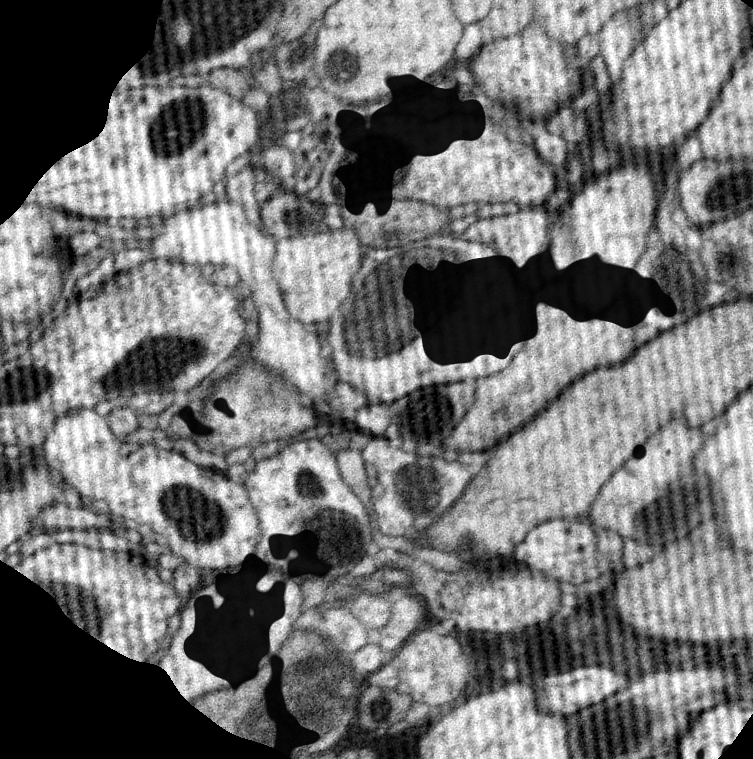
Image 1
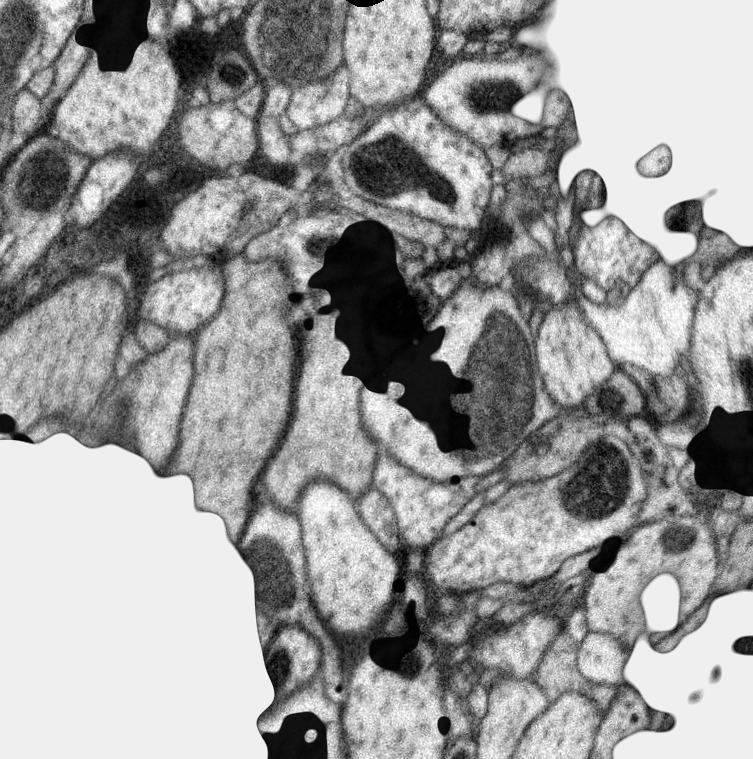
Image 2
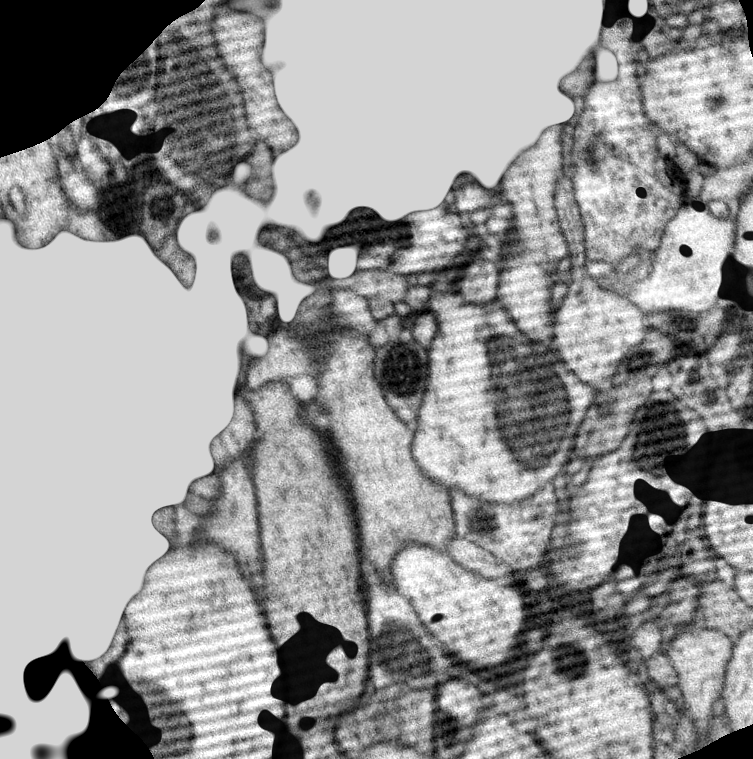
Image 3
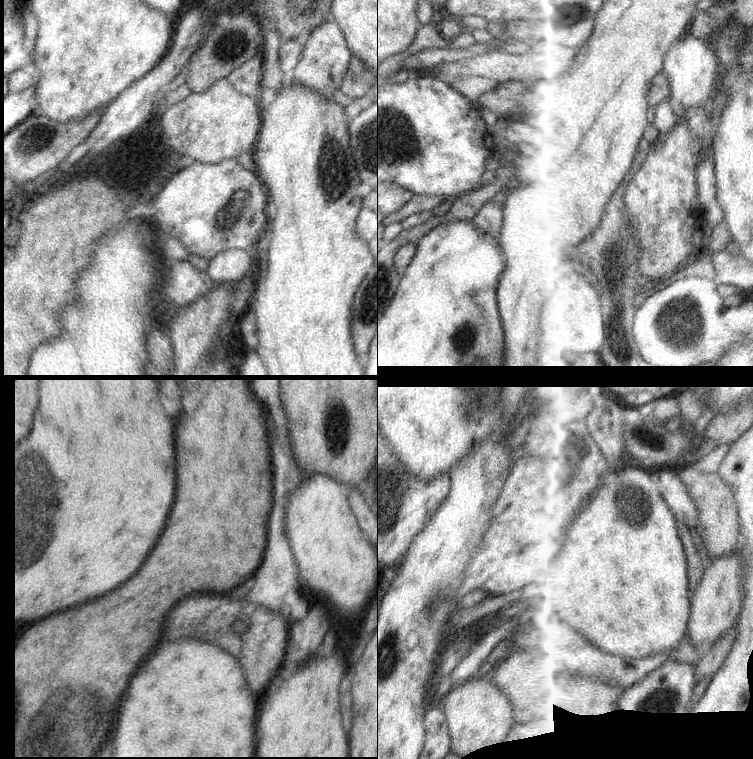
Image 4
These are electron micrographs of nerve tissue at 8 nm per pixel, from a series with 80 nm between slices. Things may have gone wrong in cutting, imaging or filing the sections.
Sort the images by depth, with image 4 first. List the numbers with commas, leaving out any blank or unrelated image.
4, 3, 2, 1

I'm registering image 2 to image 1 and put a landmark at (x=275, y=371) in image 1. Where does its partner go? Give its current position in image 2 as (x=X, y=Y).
(x=535, y=258)

